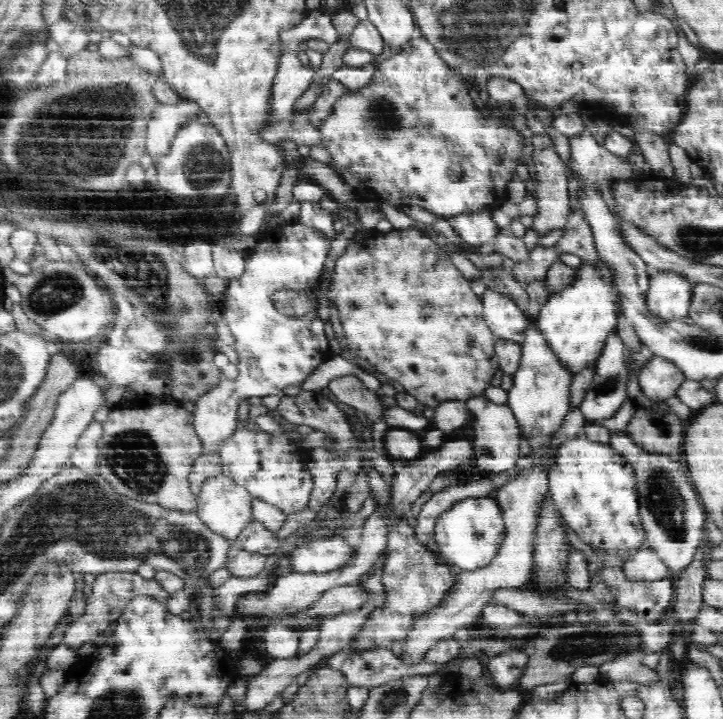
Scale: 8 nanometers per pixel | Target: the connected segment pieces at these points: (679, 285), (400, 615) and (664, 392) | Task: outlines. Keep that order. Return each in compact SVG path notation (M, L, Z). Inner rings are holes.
M658 270L650 276L648 308L662 320L682 321L689 316L694 283L678 271Z
M394 518L388 532L387 555L383 564L382 585L385 601L371 612L359 633L350 641L347 652L364 652L374 648L392 648L395 640L404 641L412 630L416 620L446 598L448 591L456 584L456 568L446 565L440 555L429 551L420 543L414 527L408 524L408 518Z
M651 356L639 374L641 391L651 401L662 403L666 398L676 395L676 390L685 380L684 374L664 358Z

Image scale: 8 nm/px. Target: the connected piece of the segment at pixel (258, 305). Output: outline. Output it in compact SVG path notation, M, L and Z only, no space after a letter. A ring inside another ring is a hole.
M298 222L284 224L282 228L276 228L276 234L270 232L268 238L262 238L248 254L246 254L246 270L240 278L230 278L228 290L222 294L222 317L230 327L234 338L238 340L236 352L240 356L237 364L239 376L236 380L222 378L220 384L198 398L195 404L193 426L199 438L203 442L203 452L220 452L220 445L232 438L237 430L237 412L240 402L251 396L274 396L283 397L284 388L288 386L301 386L320 364L328 360L332 353L324 331L324 321L318 317L318 310L310 310L301 318L290 318L277 313L276 308L270 303L274 292L281 289L296 290L297 293L312 295L317 289L324 270L324 264L328 260L330 252L330 239Z

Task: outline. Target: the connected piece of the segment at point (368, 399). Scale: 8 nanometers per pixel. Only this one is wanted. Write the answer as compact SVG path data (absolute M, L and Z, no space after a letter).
M340 376L330 380L328 386L330 394L345 405L354 407L360 412L364 412L367 418L367 424L372 428L374 420L381 418L382 405L380 405L380 396L377 392L369 391L364 387L362 381L356 376Z

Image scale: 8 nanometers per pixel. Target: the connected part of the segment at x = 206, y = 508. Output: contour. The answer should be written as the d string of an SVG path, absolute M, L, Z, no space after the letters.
M222 474L215 477L206 478L200 486L198 494L197 515L200 520L216 534L224 534L230 541L230 556L235 553L234 540L236 536L244 530L244 526L252 516L252 495L234 479Z

